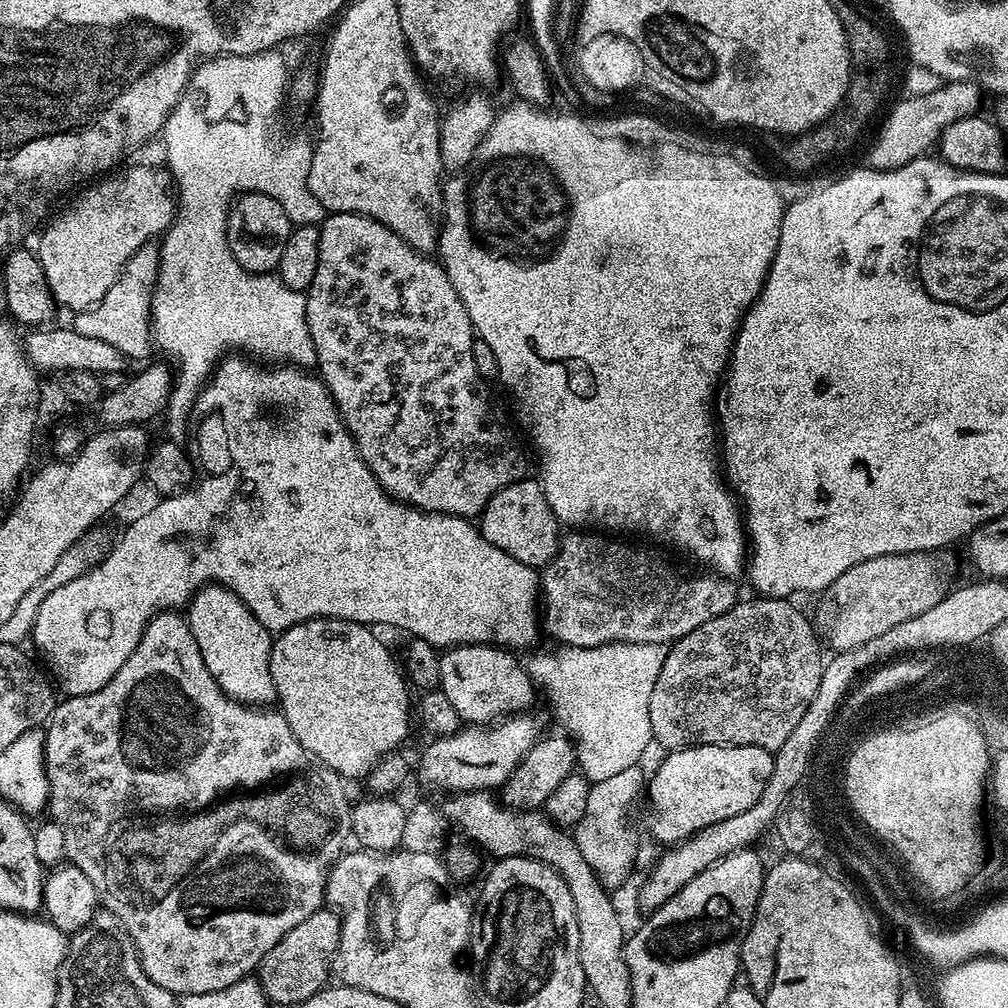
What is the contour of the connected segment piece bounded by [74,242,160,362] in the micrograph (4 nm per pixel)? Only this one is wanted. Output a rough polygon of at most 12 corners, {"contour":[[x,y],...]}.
{"contour":[[142,245],[78,334],[129,361],[154,352],[152,292],[160,249]]}

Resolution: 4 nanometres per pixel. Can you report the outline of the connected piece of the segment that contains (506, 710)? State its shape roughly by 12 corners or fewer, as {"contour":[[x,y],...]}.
{"contour":[[491,644],[440,657],[439,691],[488,726],[538,696],[523,663]]}

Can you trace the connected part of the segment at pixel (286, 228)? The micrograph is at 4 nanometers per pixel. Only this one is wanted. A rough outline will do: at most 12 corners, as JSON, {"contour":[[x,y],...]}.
{"contour":[[242,192],[228,210],[230,254],[275,273],[294,220],[277,200]]}

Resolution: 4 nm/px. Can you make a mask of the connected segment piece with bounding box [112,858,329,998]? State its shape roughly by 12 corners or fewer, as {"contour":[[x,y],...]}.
{"contour":[[329,868],[280,870],[286,908],[192,928],[176,890],[154,910],[112,913],[150,982],[177,998],[255,973],[325,907]]}

